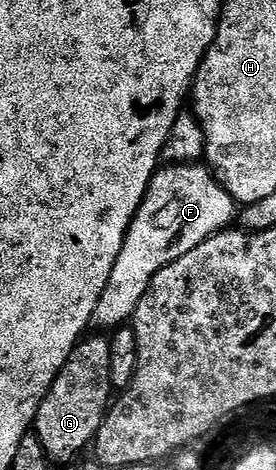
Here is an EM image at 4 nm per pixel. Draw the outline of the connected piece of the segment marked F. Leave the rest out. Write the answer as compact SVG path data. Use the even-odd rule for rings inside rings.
M201 162L192 163L176 163L173 165L163 166L161 169L155 171L150 187L146 190L146 200L140 205L140 209L136 213L136 217L130 223L128 233L124 237L124 245L120 249L120 257L116 257L116 265L112 265L112 277L108 277L108 285L104 285L104 293L100 293L100 301L96 305L96 313L94 314L92 323L96 328L110 327L109 329L117 329L123 325L129 324L134 318L136 313L136 305L140 305L140 297L144 297L144 293L148 293L148 285L152 285L152 277L156 277L156 273L160 273L160 269L164 269L168 265L172 265L172 261L176 261L180 257L184 257L184 253L192 253L192 249L196 249L196 245L200 245L211 235L218 234L219 231L227 230L231 226L230 223L235 222L236 204L234 198L231 197L226 190L222 187L222 182L218 176L210 170L209 166L203 165Z

